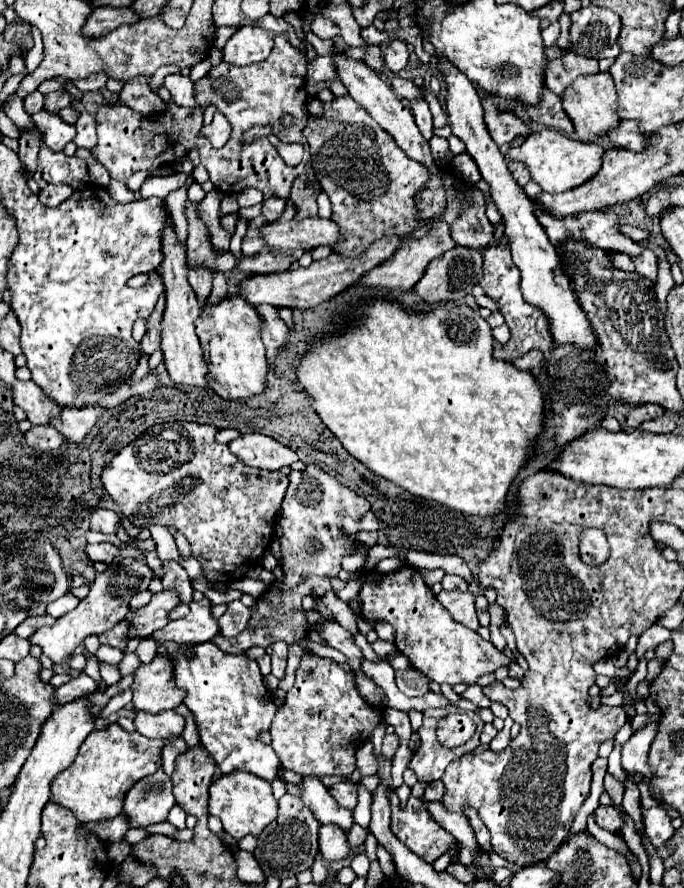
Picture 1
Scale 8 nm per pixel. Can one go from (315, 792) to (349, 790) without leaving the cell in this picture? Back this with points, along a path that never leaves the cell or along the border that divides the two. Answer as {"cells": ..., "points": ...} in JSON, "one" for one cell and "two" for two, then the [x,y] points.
{"cells":"two","points":[[328,788],[331,796],[339,803],[339,806],[352,811]]}

